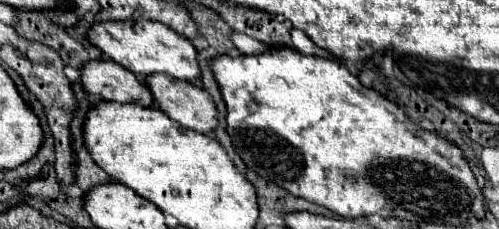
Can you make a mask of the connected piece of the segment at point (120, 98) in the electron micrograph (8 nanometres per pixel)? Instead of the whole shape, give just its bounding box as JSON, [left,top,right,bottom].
[82,59,154,107]

